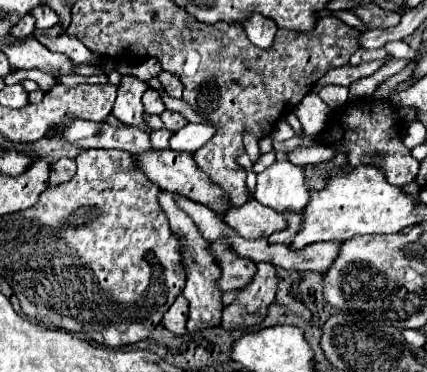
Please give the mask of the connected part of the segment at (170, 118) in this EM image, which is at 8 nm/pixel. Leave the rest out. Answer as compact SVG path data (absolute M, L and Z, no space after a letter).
M164 111L160 117L164 121L164 127L170 131L180 131L184 125L188 125L188 119L182 117L180 113L174 113L174 111Z

